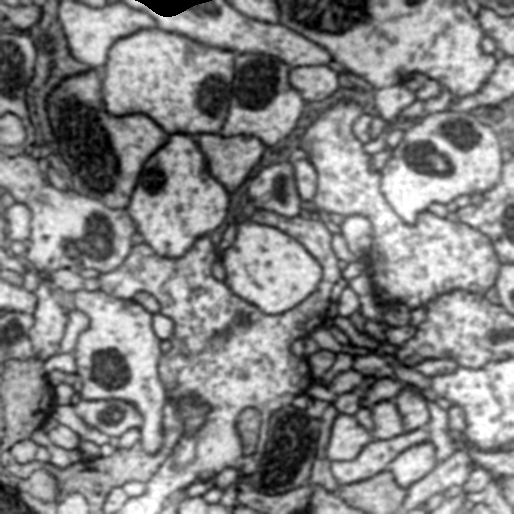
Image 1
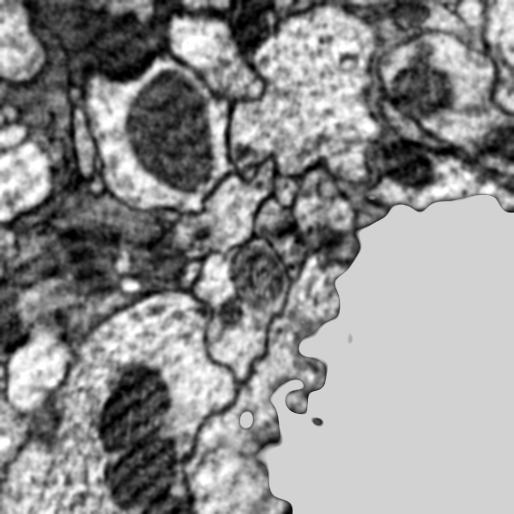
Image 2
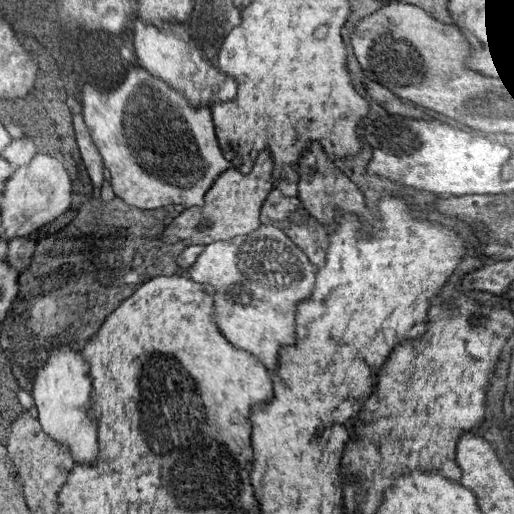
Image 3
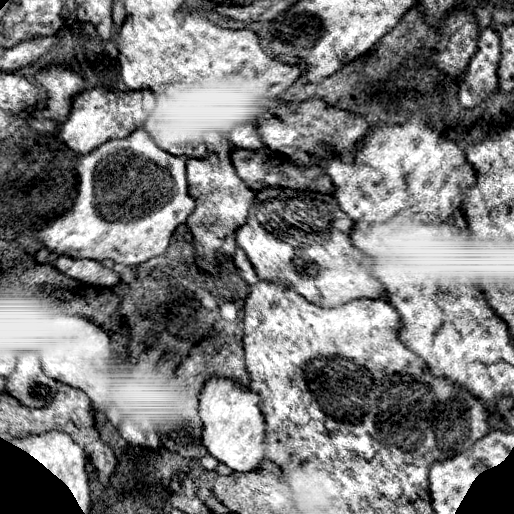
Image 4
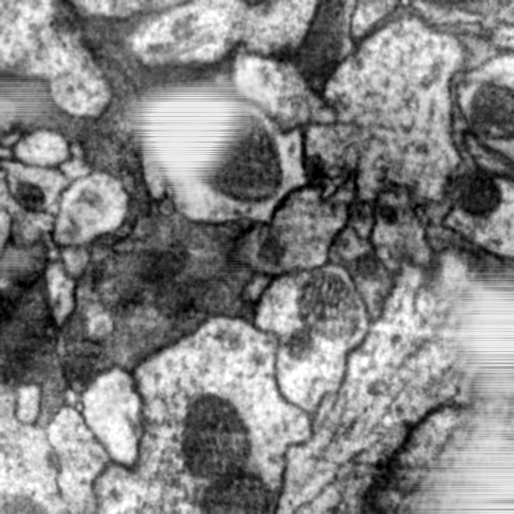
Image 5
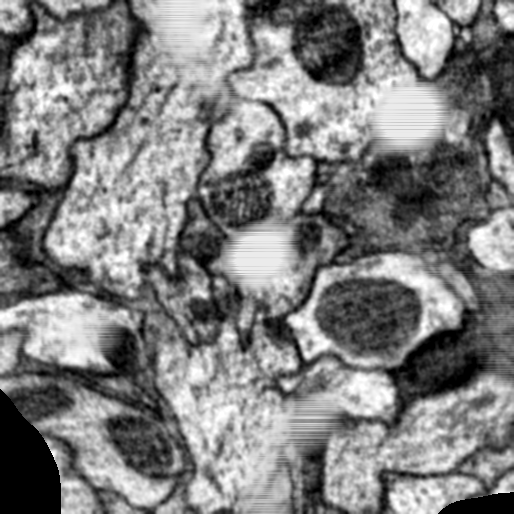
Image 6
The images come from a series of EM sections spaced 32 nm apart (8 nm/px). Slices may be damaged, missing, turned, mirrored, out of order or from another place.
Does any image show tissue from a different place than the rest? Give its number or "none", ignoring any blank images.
1

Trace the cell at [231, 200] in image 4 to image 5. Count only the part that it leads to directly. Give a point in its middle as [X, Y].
[299, 237]

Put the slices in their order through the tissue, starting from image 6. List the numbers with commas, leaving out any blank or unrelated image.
6, 5, 3, 2, 4

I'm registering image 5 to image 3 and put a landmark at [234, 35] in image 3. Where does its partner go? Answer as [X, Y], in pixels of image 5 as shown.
[346, 65]

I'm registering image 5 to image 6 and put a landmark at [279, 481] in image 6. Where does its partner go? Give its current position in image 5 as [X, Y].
[363, 26]

